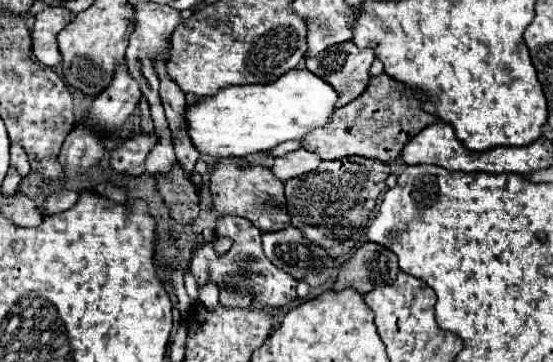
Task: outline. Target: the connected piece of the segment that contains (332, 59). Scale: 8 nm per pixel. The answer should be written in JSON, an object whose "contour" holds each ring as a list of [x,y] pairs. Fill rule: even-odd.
{"contour":[[[348,40],[326,48],[318,56],[304,58],[304,66],[332,84],[336,92],[340,92],[340,104],[344,106],[364,92],[374,58],[376,54],[372,48],[358,48],[352,40]]]}

